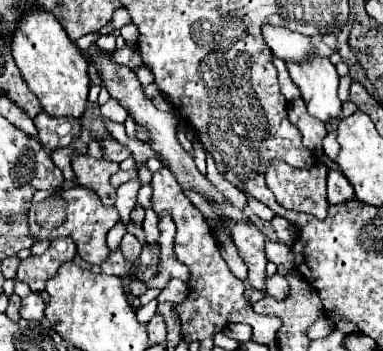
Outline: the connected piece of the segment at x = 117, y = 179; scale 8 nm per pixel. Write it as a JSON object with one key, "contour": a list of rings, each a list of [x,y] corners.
{"contour":[[[133,168],[133,170],[119,170],[119,172],[115,172],[113,176],[111,176],[111,184],[115,186],[115,188],[119,188],[121,184],[125,184],[125,182],[129,182],[129,180],[133,180],[137,176],[137,170]]]}

